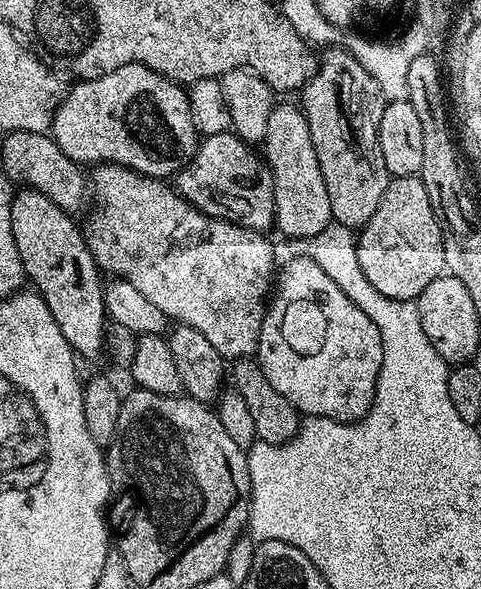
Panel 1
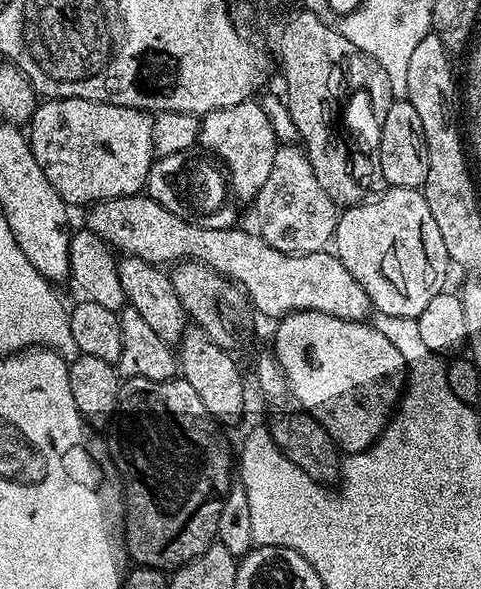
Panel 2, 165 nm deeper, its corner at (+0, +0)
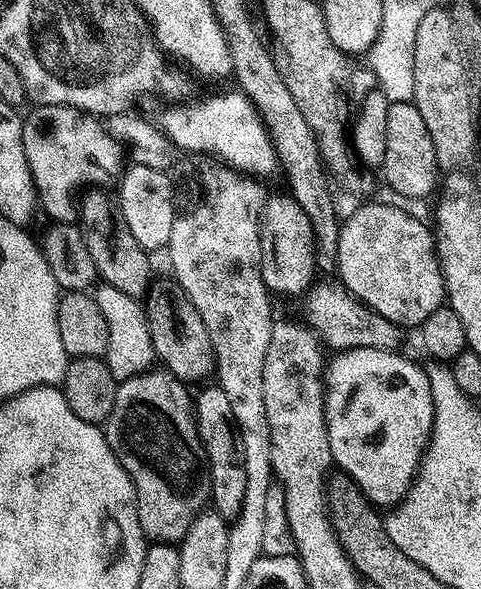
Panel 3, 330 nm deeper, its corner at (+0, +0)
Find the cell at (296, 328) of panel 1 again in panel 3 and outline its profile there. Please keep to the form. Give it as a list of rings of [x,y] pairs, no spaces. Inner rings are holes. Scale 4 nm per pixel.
[[[355,348],[336,352],[327,361],[324,374],[324,413],[330,438],[332,463],[348,476],[373,506],[396,506],[403,500],[420,471],[420,461],[432,439],[434,402],[428,373],[399,351]]]

